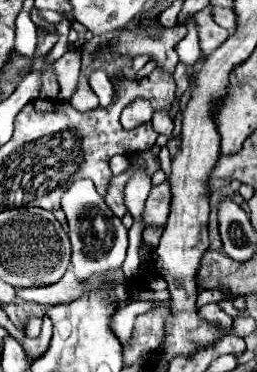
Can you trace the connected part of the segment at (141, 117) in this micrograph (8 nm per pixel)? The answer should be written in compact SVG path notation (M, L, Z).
M144 97L134 99L122 111L122 127L124 129L134 129L134 127L150 121L152 119L152 113L154 113L154 109L152 109L152 101L150 99L144 99Z

